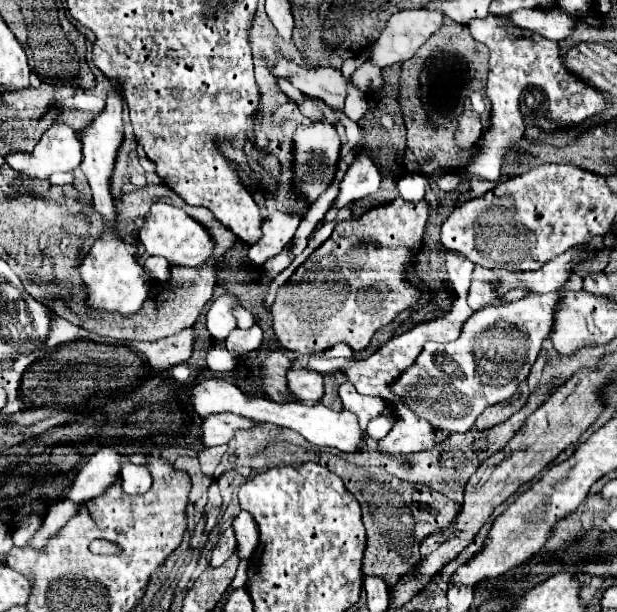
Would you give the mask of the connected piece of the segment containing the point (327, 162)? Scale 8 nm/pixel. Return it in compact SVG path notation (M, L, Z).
M315 122L315 132L303 130L301 136L295 148L295 184L309 196L309 204L313 204L335 176L339 136L325 122Z

